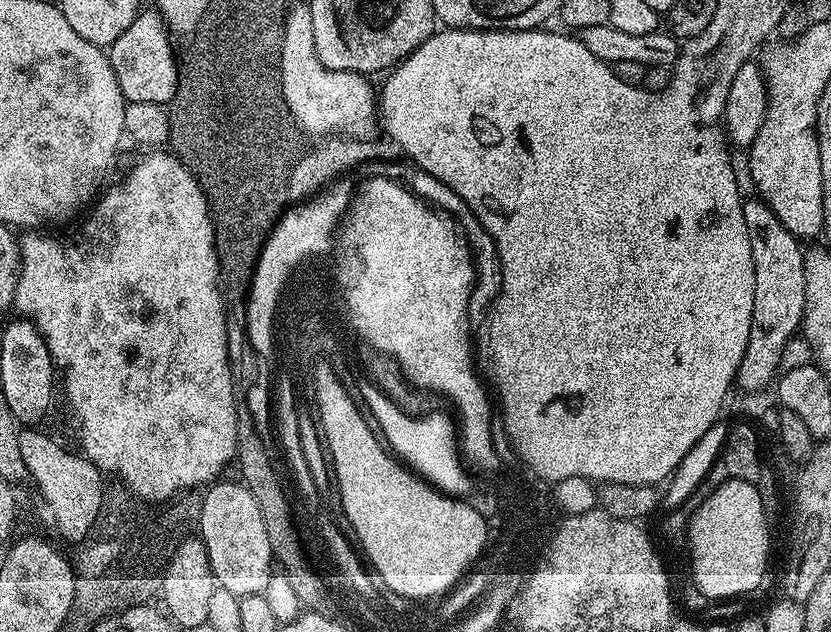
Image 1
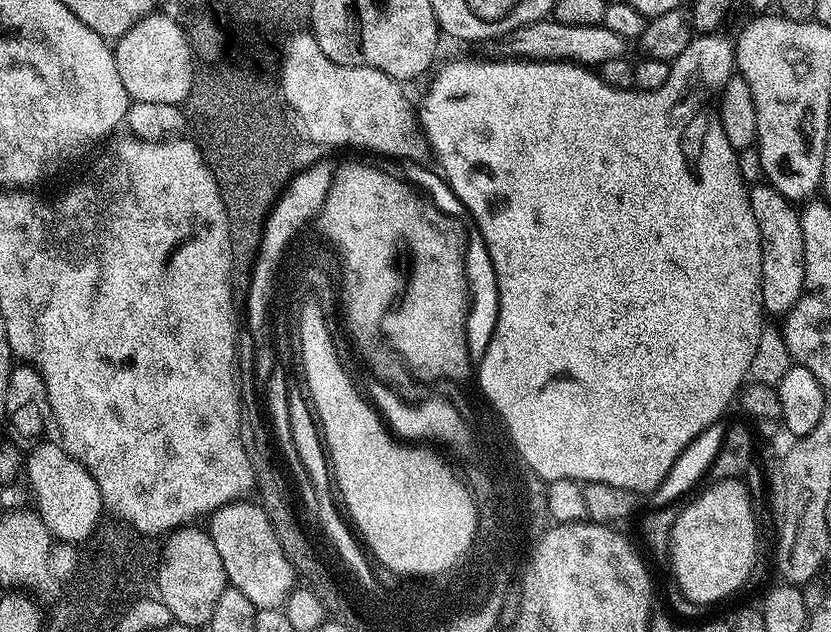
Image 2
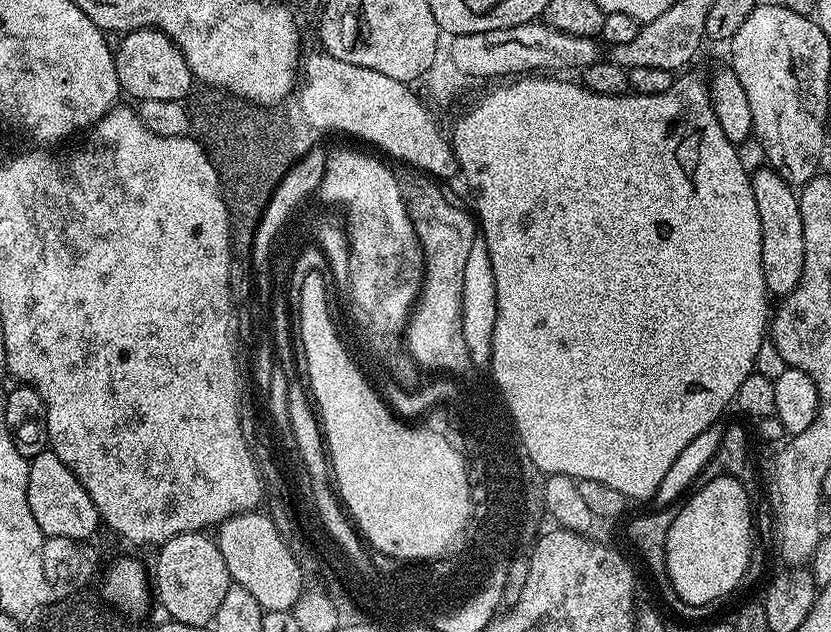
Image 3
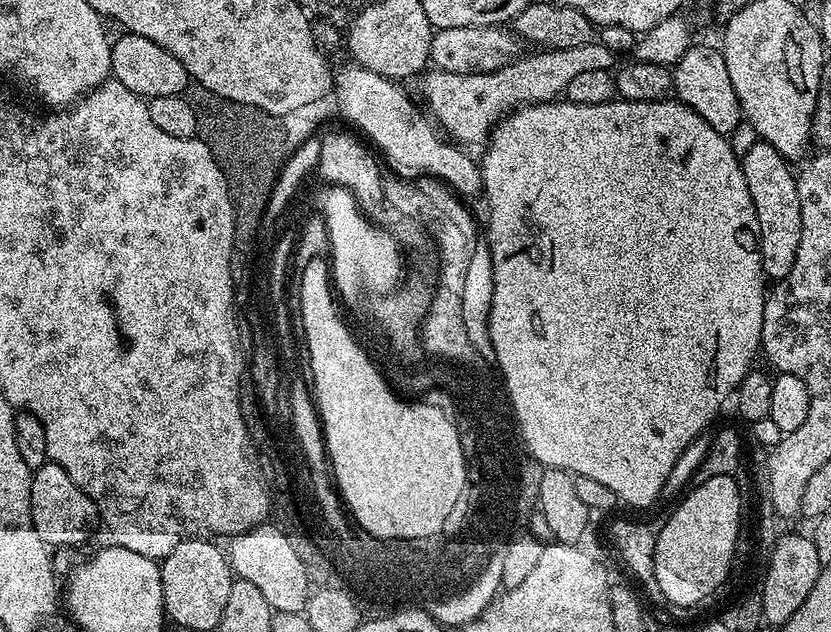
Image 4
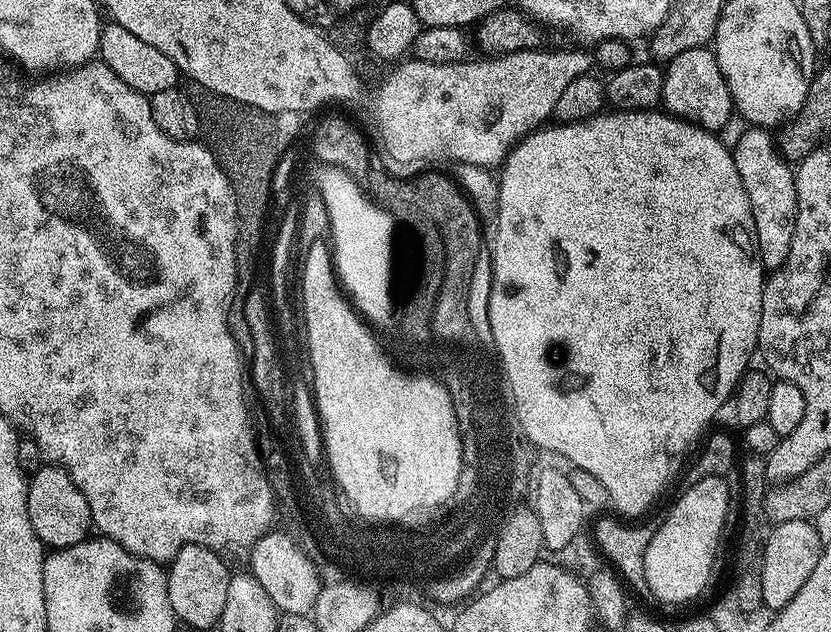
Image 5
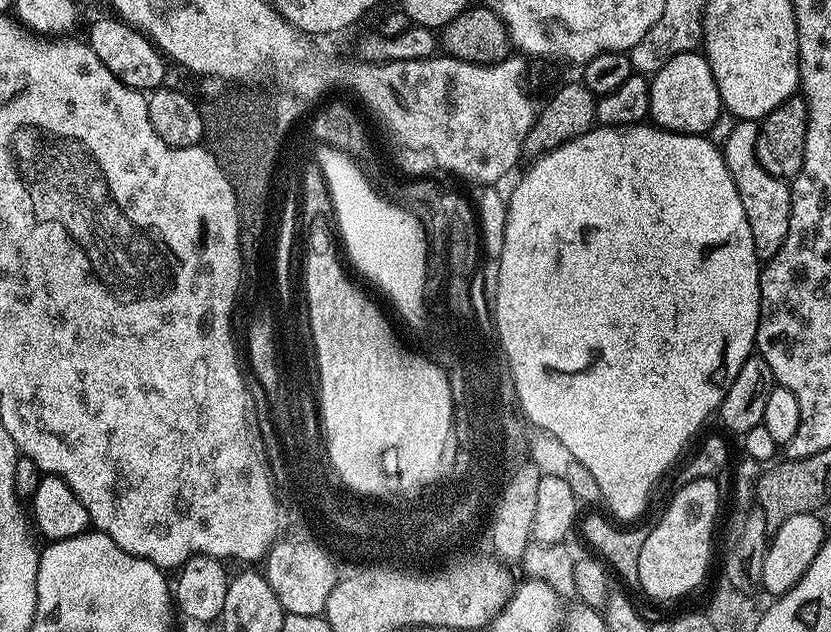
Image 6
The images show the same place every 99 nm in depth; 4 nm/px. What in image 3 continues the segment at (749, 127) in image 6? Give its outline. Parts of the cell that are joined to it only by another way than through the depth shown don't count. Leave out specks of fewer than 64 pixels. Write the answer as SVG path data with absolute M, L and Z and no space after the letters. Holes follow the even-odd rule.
M770 167L760 168L751 173L751 177L754 203L758 205L758 222L762 222L762 274L769 293L783 298L794 290L794 286L798 286L798 278L802 278L806 242L802 234L800 197L797 189Z

